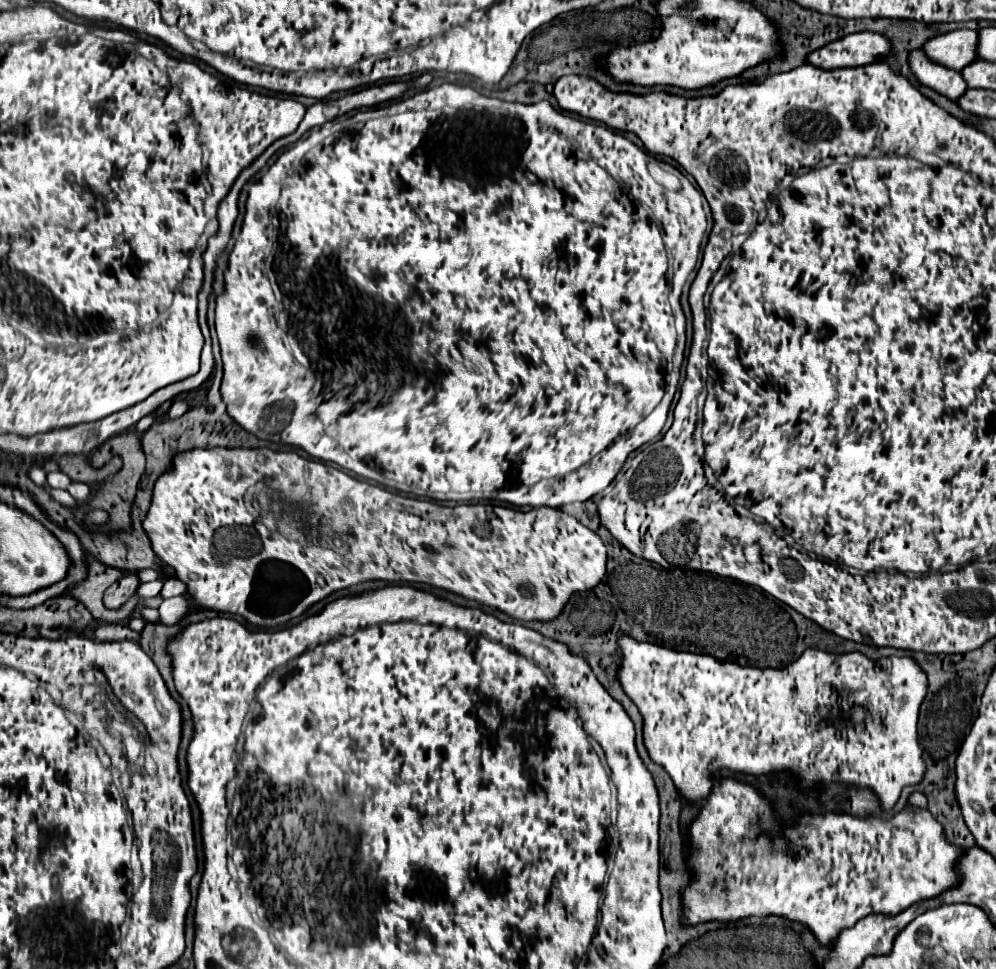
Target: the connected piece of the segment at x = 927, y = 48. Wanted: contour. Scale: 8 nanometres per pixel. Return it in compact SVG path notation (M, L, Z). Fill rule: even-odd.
M954 30L934 36L924 42L924 54L946 68L962 70L976 60L976 32L974 30Z

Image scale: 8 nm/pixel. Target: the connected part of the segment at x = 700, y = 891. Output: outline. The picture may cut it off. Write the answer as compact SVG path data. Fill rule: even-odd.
M732 778L718 780L690 826L686 864L692 872L692 884L684 890L684 924L776 914L792 922L804 922L822 944L828 944L844 928L854 926L868 914L880 912L894 916L910 904L934 898L958 882L954 864L962 850L946 842L944 830L926 808L914 810L908 806L890 820L805 813L793 828L785 831L775 825L775 812L774 801L764 800L752 786ZM752 826L758 826L756 834L750 832Z

